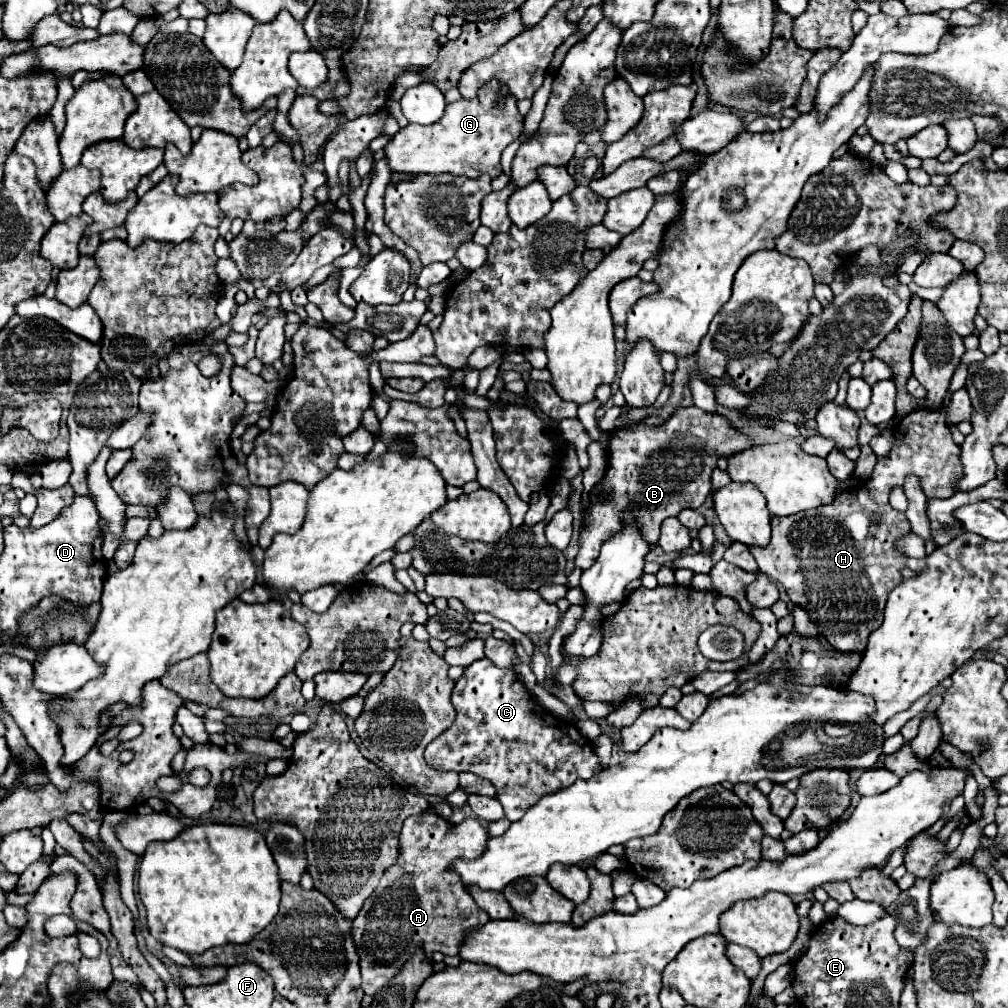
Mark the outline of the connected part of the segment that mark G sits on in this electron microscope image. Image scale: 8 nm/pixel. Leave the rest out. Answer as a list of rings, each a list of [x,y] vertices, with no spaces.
[[[487,82],[473,100],[459,100],[453,104],[447,104],[445,114],[441,120],[437,120],[431,126],[419,126],[419,124],[409,124],[401,128],[389,144],[383,148],[387,166],[393,172],[409,172],[409,174],[453,174],[453,176],[465,176],[465,178],[479,178],[481,174],[489,174],[491,178],[497,178],[501,174],[501,152],[521,134],[523,128],[523,116],[517,110],[515,98],[505,98],[503,90],[495,86],[495,82]]]

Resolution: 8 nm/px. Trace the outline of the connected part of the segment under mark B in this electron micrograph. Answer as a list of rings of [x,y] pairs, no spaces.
[[[697,406],[677,408],[661,426],[647,426],[645,420],[639,420],[611,432],[605,450],[605,476],[593,486],[593,490],[603,490],[603,502],[591,504],[583,514],[575,568],[587,570],[595,562],[599,546],[623,530],[621,518],[625,512],[635,516],[643,540],[655,548],[665,518],[677,516],[685,508],[699,508],[711,494],[711,472],[717,466],[717,458],[709,460],[705,454],[701,458],[701,448],[713,452],[713,456],[727,456],[731,450],[745,450],[751,444],[753,438],[733,428],[725,416],[705,412]]]

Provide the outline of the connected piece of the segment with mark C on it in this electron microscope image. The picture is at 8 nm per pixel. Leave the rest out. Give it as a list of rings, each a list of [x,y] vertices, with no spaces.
[[[481,658],[479,662],[465,668],[463,676],[453,688],[451,702],[457,712],[455,722],[425,748],[425,760],[435,770],[473,772],[489,780],[497,790],[497,800],[503,804],[505,816],[511,822],[519,820],[541,796],[569,788],[575,784],[575,780],[587,780],[601,772],[593,742],[589,742],[573,722],[565,720],[563,730],[559,718],[555,718],[551,712],[545,712],[535,702],[533,694],[517,680],[513,670],[499,670],[489,658]]]

